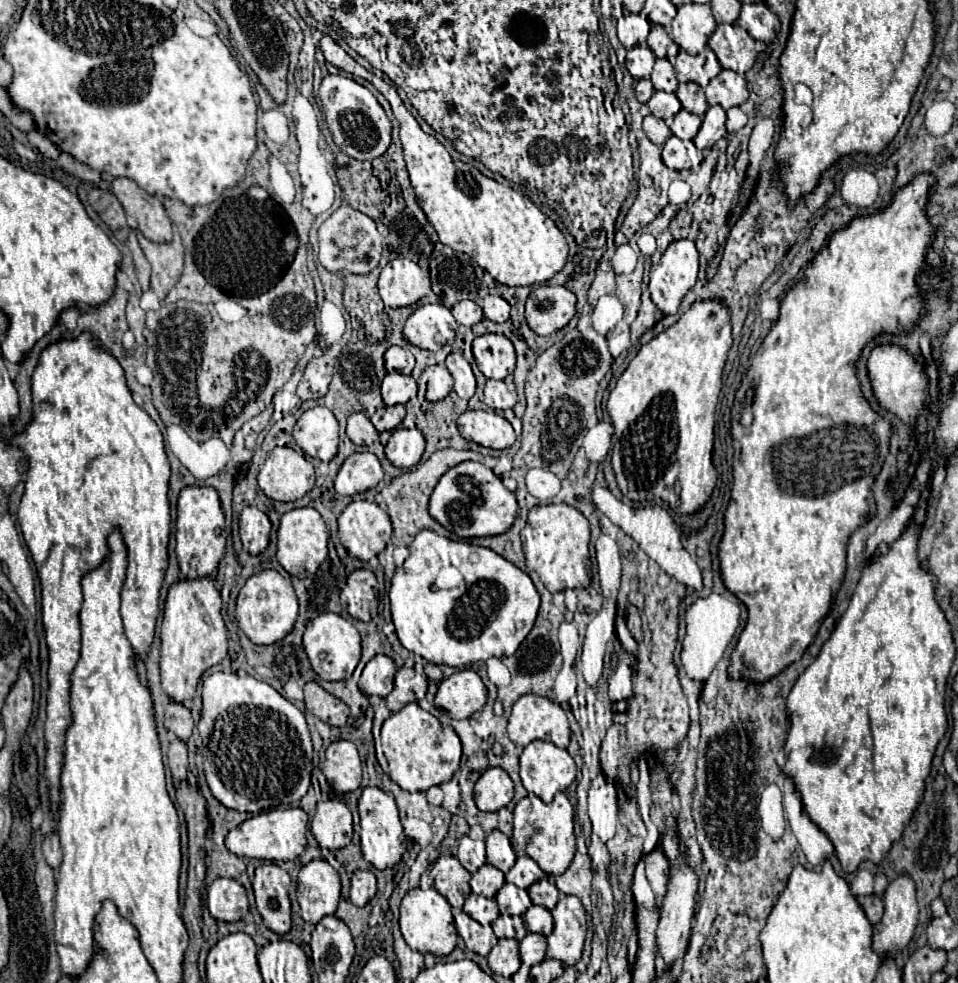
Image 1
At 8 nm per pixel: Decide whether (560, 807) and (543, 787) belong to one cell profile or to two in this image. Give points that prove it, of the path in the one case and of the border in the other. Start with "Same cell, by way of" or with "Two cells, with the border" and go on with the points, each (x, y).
Two cells, with the border (528, 793), (537, 795), (544, 803), (551, 803), (559, 792), (565, 792)

